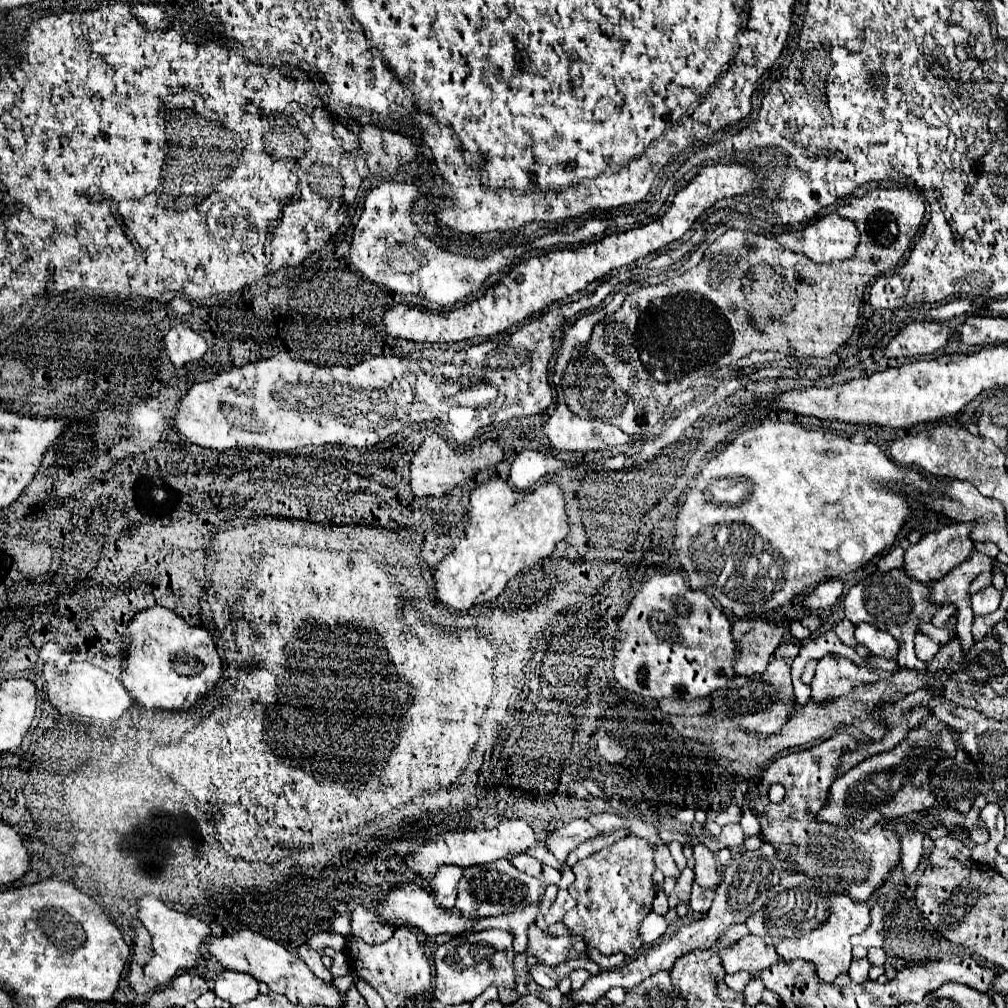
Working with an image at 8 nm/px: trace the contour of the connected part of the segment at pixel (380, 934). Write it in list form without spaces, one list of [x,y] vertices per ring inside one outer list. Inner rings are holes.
[[[356,906],[356,910],[352,910],[350,936],[356,936],[368,944],[382,944],[392,934],[394,934],[394,926],[384,922],[384,918],[376,914],[376,910],[370,910],[364,906]]]

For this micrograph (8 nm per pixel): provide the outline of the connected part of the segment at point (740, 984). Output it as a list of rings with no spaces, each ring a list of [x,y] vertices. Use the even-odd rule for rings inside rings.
[[[738,972],[738,974],[726,974],[726,984],[728,984],[732,990],[742,992],[742,990],[746,988],[748,982],[750,982],[750,974],[744,974],[744,972]]]

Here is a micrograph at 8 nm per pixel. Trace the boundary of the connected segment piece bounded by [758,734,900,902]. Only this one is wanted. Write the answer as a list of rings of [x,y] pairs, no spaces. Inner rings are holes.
[[[836,734],[836,736],[832,736],[830,740],[824,740],[822,744],[818,744],[820,748],[816,748],[816,746],[812,746],[812,748],[808,748],[808,750],[800,750],[800,752],[794,752],[794,754],[788,754],[788,756],[782,756],[782,758],[778,758],[778,760],[774,760],[764,772],[762,772],[762,778],[760,778],[760,784],[758,784],[758,788],[760,788],[760,812],[764,812],[764,816],[768,818],[768,820],[762,820],[762,832],[760,832],[760,836],[762,836],[762,840],[764,842],[770,842],[776,850],[778,850],[778,854],[780,856],[784,856],[784,858],[788,858],[788,856],[792,856],[794,860],[796,860],[796,872],[804,872],[804,874],[808,874],[808,876],[818,876],[818,878],[824,878],[828,884],[830,884],[830,888],[834,890],[834,892],[838,892],[838,894],[848,894],[850,898],[856,898],[858,902],[862,902],[862,900],[868,900],[872,894],[874,894],[874,890],[886,880],[886,876],[888,876],[888,872],[898,864],[898,860],[900,860],[900,840],[898,840],[898,836],[894,836],[888,828],[884,828],[884,826],[874,826],[872,830],[868,830],[868,832],[856,832],[854,836],[850,836],[850,834],[844,834],[842,830],[836,830],[834,826],[828,826],[828,824],[816,824],[816,820],[814,820],[814,816],[816,816],[816,812],[824,806],[824,802],[826,802],[826,796],[828,796],[828,788],[830,788],[830,784],[834,782],[834,778],[836,778],[836,764],[838,764],[838,756],[844,752],[844,750],[848,750],[848,748],[852,748],[854,746],[854,738],[852,736],[848,736],[848,734]],[[774,782],[780,782],[784,788],[786,788],[786,796],[784,796],[784,800],[780,802],[780,804],[772,804],[770,800],[768,800],[768,794],[766,794],[766,790],[774,784]]]

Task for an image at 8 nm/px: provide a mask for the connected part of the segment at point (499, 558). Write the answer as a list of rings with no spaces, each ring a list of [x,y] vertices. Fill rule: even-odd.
[[[480,484],[470,494],[466,532],[460,536],[458,546],[434,566],[436,594],[440,594],[440,602],[448,606],[448,610],[472,610],[476,602],[488,602],[488,598],[496,598],[496,594],[508,586],[510,578],[520,578],[528,568],[538,568],[538,560],[548,558],[556,544],[566,538],[566,534],[568,516],[562,490],[556,484],[538,486],[534,492],[518,492],[508,484]]]

